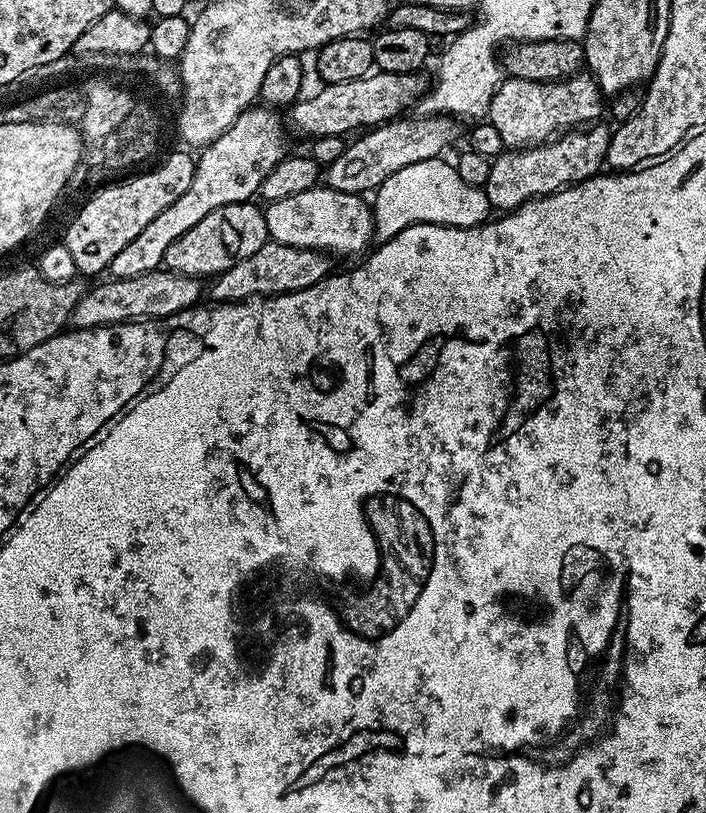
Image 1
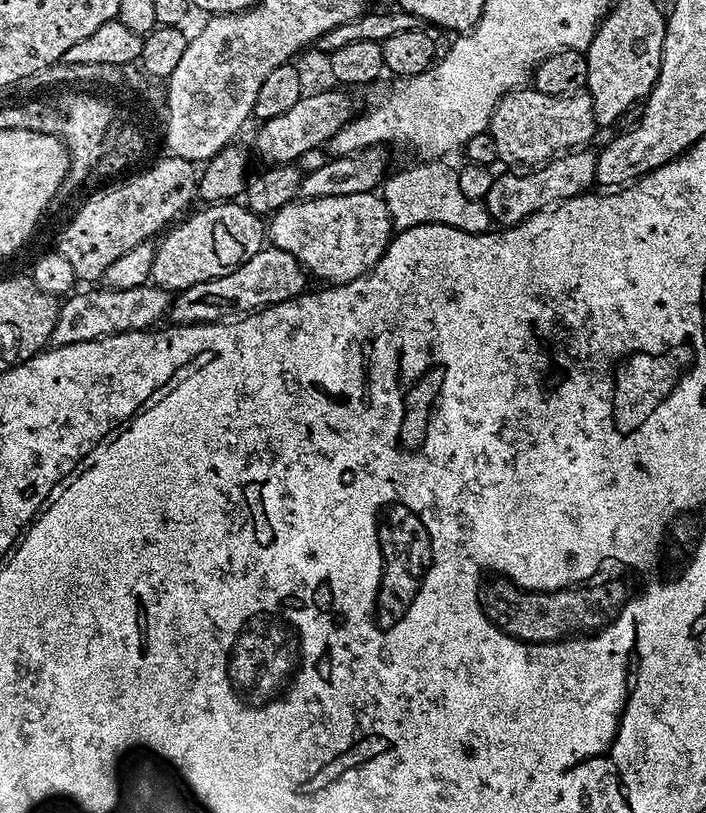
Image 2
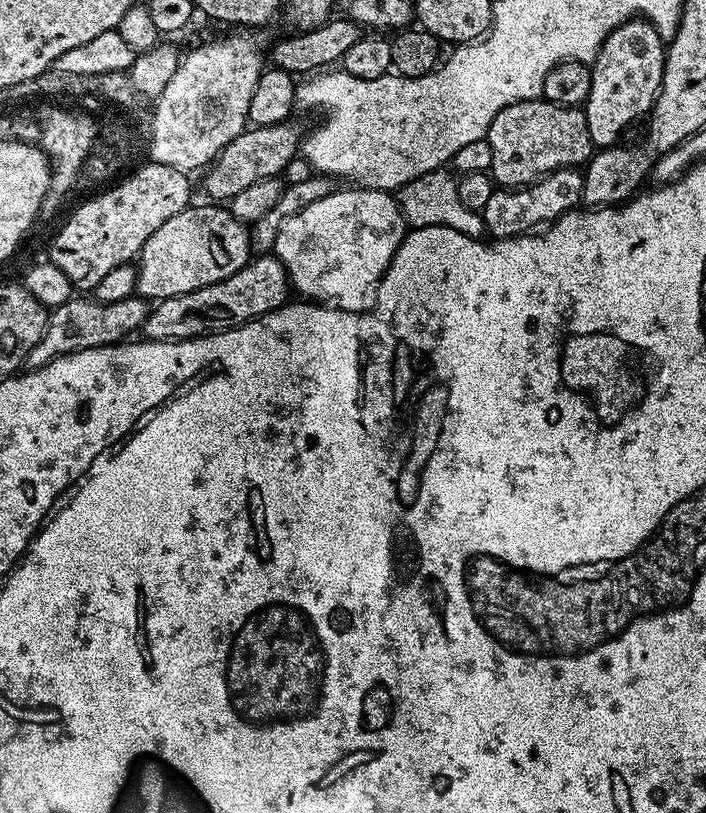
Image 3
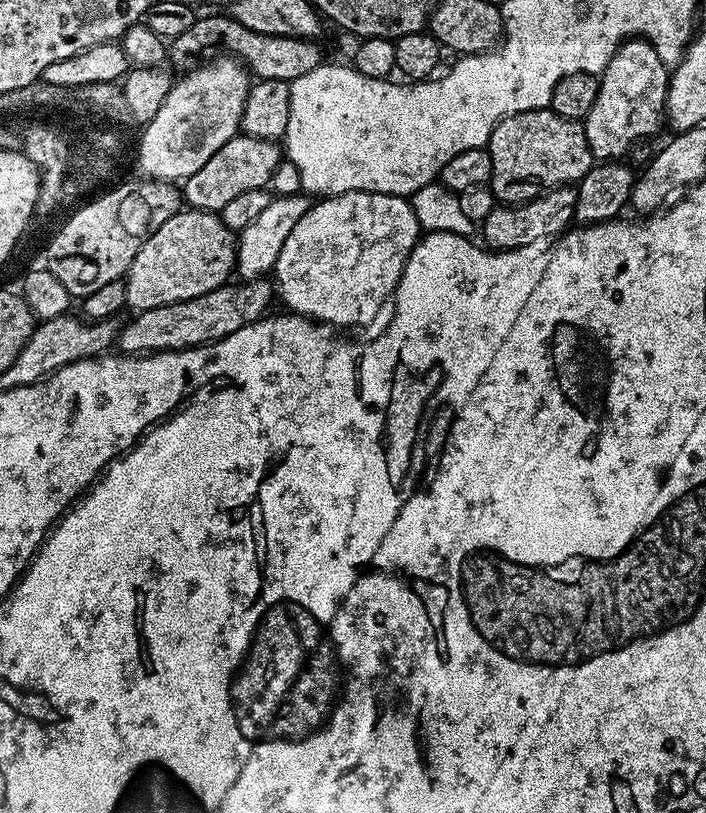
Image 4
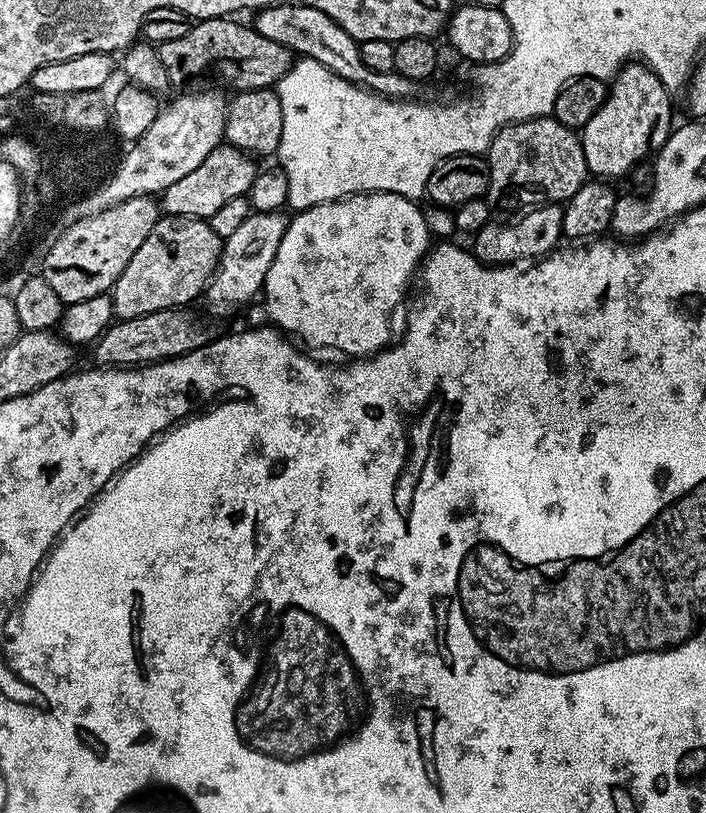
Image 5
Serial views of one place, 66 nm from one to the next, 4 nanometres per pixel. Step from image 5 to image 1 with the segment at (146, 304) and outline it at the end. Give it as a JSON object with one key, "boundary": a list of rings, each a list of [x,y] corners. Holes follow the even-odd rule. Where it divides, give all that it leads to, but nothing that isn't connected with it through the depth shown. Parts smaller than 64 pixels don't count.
{"boundary":[[[259,203],[222,206],[206,214],[206,218],[198,222],[198,226],[190,226],[190,230],[186,230],[186,234],[182,234],[178,242],[170,245],[170,250],[166,250],[164,255],[163,267],[183,276],[212,278],[238,266],[238,262],[250,258],[250,254],[258,254],[258,250],[262,250],[262,246],[269,243],[269,240],[264,208]]]}

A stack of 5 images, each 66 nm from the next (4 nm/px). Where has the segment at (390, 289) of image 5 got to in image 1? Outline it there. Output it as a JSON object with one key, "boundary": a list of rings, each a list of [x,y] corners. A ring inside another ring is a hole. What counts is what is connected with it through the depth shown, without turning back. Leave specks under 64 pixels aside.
{"boundary":[[[327,186],[302,190],[302,194],[290,194],[271,201],[264,208],[264,217],[269,237],[286,246],[312,248],[336,257],[356,256],[367,244],[373,243],[374,222],[369,201],[355,192],[343,192]]]}

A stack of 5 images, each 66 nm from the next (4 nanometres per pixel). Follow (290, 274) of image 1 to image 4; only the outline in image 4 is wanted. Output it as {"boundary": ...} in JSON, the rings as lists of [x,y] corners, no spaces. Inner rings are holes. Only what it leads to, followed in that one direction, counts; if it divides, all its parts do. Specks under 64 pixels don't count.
{"boundary":[[[257,278],[244,280],[243,282],[229,282],[221,288],[210,290],[210,294],[202,294],[198,298],[190,298],[186,302],[178,302],[170,306],[158,306],[154,310],[137,312],[131,318],[132,321],[121,327],[118,337],[118,348],[124,354],[151,354],[153,352],[178,352],[182,348],[197,348],[200,344],[210,344],[214,340],[220,340],[223,336],[234,334],[247,324],[253,324],[261,319],[274,304],[274,284],[271,279]]]}

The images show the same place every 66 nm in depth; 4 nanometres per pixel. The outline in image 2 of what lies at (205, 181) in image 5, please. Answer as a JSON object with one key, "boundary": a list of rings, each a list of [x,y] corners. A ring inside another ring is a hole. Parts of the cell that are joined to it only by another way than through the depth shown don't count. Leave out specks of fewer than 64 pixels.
{"boundary":[[[309,91],[307,94],[301,96],[298,102],[294,102],[294,106],[290,106],[290,110],[286,110],[286,114],[278,114],[278,118],[270,118],[259,125],[260,129],[256,132],[256,152],[265,160],[263,162],[265,165],[291,164],[299,156],[306,154],[306,150],[324,148],[338,130],[342,130],[352,121],[354,109],[352,109],[351,98],[344,93],[347,91],[336,91],[340,92]]]}

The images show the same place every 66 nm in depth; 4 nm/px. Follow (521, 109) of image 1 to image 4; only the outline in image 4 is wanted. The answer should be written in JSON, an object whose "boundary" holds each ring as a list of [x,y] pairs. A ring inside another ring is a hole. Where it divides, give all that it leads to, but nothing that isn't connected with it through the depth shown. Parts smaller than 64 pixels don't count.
{"boundary":[[[551,107],[502,117],[494,126],[486,147],[492,163],[490,189],[504,206],[533,200],[542,190],[575,185],[594,163],[583,123],[562,118]]]}

